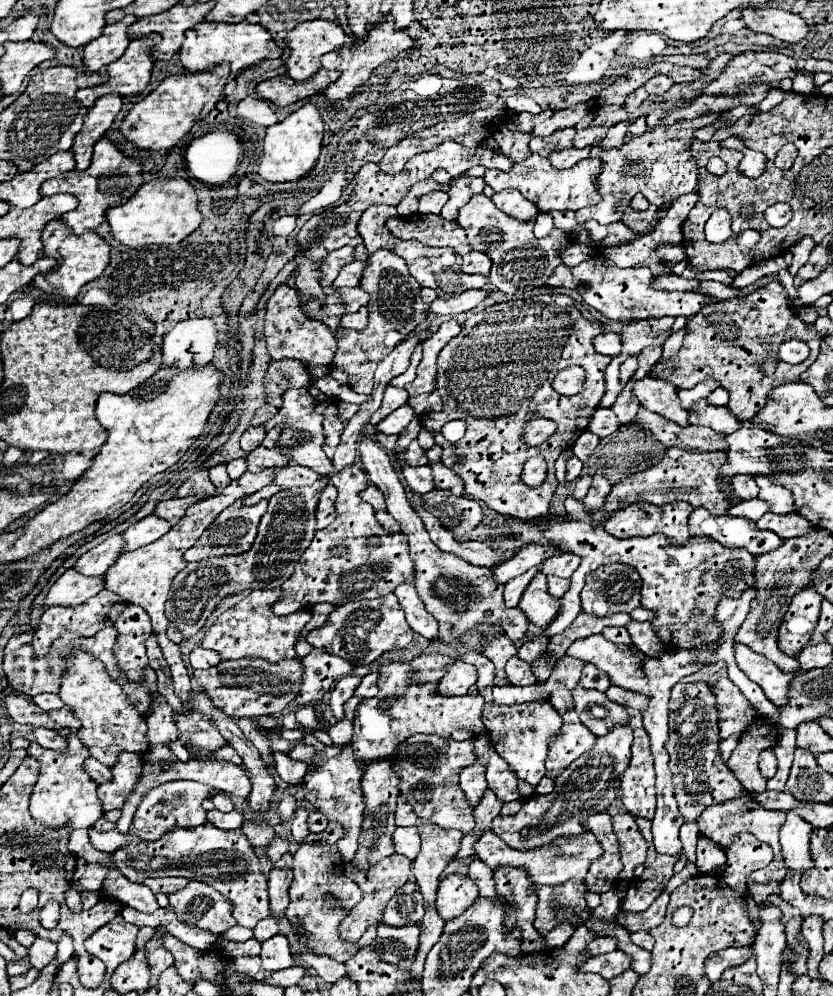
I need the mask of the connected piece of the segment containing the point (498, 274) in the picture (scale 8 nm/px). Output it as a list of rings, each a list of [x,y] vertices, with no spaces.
[[[473,196],[465,204],[465,208],[459,210],[457,224],[467,232],[471,248],[485,252],[493,260],[489,280],[497,290],[505,294],[515,294],[525,288],[545,286],[547,278],[561,264],[563,248],[567,248],[569,244],[569,234],[561,232],[559,228],[553,228],[545,238],[539,240],[539,248],[537,248],[537,238],[533,234],[533,220],[519,222],[517,218],[503,214],[487,196]]]

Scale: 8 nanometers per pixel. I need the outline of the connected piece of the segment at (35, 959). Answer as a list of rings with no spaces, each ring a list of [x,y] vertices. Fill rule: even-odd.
[[[35,938],[35,942],[29,948],[29,958],[31,958],[31,966],[33,968],[43,968],[47,966],[57,952],[57,944],[45,940],[45,938]]]

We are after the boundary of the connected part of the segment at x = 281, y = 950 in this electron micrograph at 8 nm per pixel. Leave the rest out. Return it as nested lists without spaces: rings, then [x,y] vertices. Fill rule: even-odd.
[[[277,934],[277,936],[269,938],[267,942],[263,942],[263,950],[261,950],[259,956],[263,960],[263,968],[269,970],[269,972],[293,966],[293,954],[291,954],[289,942],[281,934]]]

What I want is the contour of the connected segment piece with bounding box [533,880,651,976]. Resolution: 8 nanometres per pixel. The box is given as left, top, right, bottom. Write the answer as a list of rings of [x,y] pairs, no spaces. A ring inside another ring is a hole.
[[[567,880],[563,884],[557,884],[557,886],[541,886],[541,884],[533,884],[533,892],[537,894],[537,912],[535,912],[535,920],[533,920],[533,926],[543,934],[547,936],[555,926],[563,924],[565,920],[569,924],[573,924],[575,928],[579,924],[585,924],[591,932],[595,932],[597,936],[611,936],[617,940],[617,950],[623,950],[625,954],[631,956],[631,970],[635,970],[639,976],[643,976],[649,968],[651,968],[651,954],[639,946],[633,946],[631,944],[631,938],[629,938],[629,932],[619,926],[619,924],[611,924],[611,922],[605,922],[605,920],[595,920],[591,910],[587,908],[587,902],[585,902],[585,894],[587,894],[587,886],[583,884],[583,880]]]

